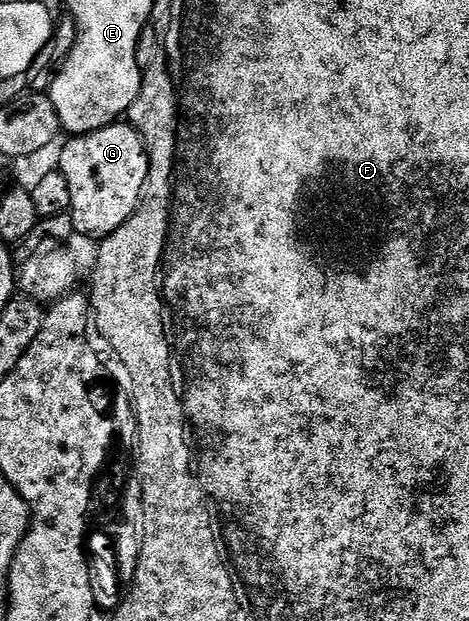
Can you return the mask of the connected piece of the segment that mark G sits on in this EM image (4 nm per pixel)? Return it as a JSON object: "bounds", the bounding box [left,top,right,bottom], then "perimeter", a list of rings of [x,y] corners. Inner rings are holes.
{"bounds":[59,121,149,241],"perimeter":[[[118,121],[95,133],[74,135],[68,141],[70,143],[61,151],[59,170],[67,179],[70,193],[77,197],[78,234],[100,241],[110,236],[115,229],[121,228],[139,207],[147,205],[145,187],[149,184],[149,153],[145,150],[145,141],[136,127],[125,121]]]}

